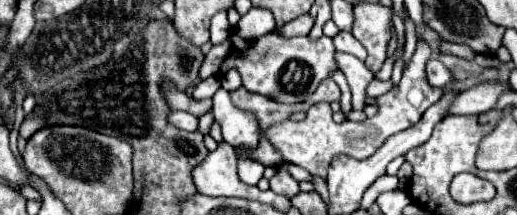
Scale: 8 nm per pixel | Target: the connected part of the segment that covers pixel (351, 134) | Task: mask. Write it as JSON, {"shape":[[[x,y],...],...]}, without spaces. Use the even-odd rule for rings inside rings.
{"shape":[[[413,62],[409,66],[409,94],[401,94],[401,102],[385,102],[385,110],[389,114],[375,114],[373,118],[367,118],[363,122],[345,120],[345,122],[337,124],[337,122],[333,122],[333,118],[329,114],[329,104],[319,102],[309,108],[307,118],[303,122],[283,120],[279,124],[273,124],[265,130],[265,138],[271,142],[271,146],[275,150],[281,152],[285,164],[297,164],[297,166],[305,168],[307,172],[311,172],[313,176],[327,178],[327,168],[335,156],[345,154],[355,160],[367,160],[369,156],[375,154],[375,150],[379,146],[383,146],[383,142],[389,136],[417,124],[419,118],[423,116],[423,112],[429,106],[433,106],[435,102],[439,102],[441,96],[443,96],[441,88],[429,86],[427,76],[425,76],[425,64]]]}

